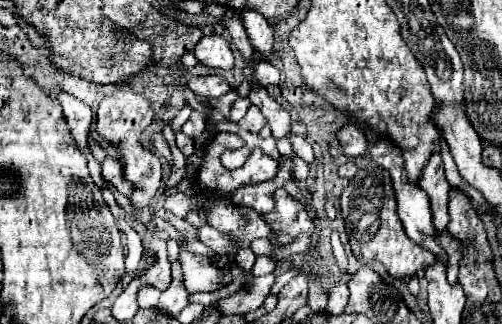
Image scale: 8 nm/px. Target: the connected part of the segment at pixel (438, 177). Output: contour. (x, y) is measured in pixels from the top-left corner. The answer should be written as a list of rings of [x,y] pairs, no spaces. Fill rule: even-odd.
[[[431,154],[431,158],[427,160],[425,168],[421,170],[419,186],[427,192],[427,196],[431,200],[435,228],[437,230],[445,230],[447,228],[447,222],[449,222],[447,198],[449,198],[451,186],[449,186],[447,178],[445,178],[445,172],[443,172],[441,154]]]

